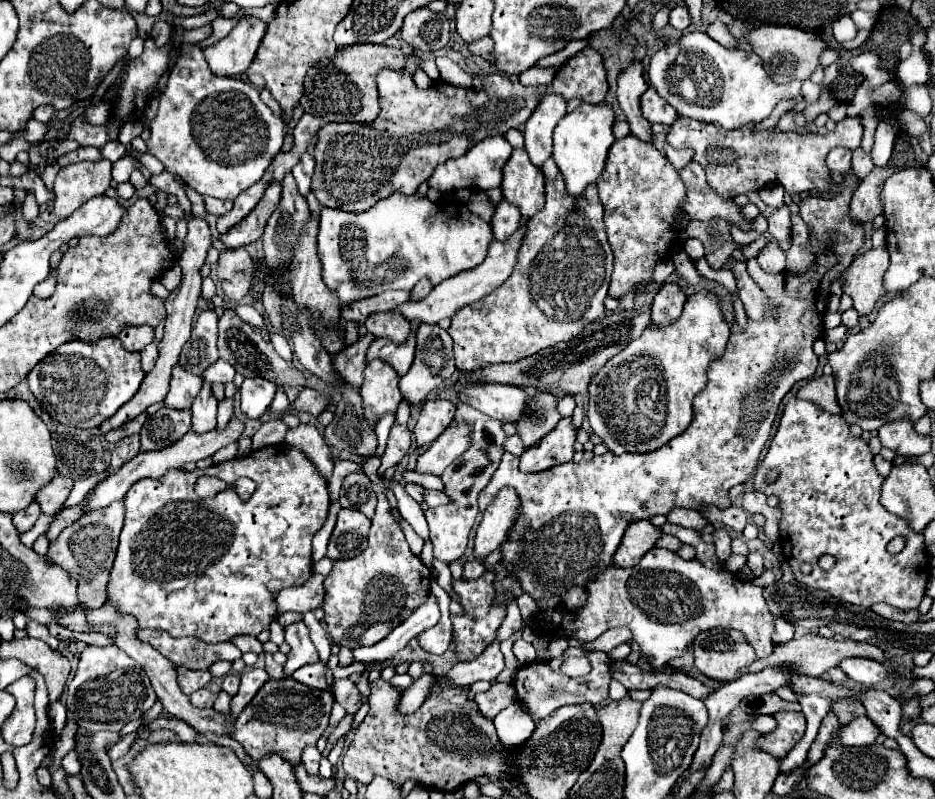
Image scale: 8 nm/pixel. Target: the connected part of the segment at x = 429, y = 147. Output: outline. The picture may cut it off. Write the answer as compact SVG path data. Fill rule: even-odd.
M591 47L561 65L551 85L539 87L525 87L499 73L481 75L481 89L455 87L443 81L429 89L417 89L407 71L395 69L381 69L375 79L381 113L373 123L325 123L317 133L311 191L325 207L361 213L391 193L413 195L439 163L465 155L489 135L505 135L509 129L521 127L543 93L559 93L565 101L581 97L593 105L601 103L607 93L601 55Z

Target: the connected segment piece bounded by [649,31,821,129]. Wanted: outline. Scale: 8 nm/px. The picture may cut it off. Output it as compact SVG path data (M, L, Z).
M691 31L681 35L677 43L665 43L651 57L649 79L655 91L669 105L673 105L681 117L705 123L721 123L725 129L763 121L771 115L780 100L789 97L790 102L794 102L794 97L798 97L800 92L805 103L815 103L821 91L821 87L809 79L802 83L793 80L775 85L753 51L727 49L713 41L705 31Z

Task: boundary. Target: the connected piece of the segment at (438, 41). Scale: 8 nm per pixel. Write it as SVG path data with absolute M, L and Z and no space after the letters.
M429 7L417 9L405 17L401 37L417 53L431 53L449 43L449 19L443 13L433 13Z

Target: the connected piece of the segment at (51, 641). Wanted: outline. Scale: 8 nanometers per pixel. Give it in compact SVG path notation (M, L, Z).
M29 621L27 623L27 633L29 633L29 637L35 637L35 639L45 641L51 649L57 649L57 645L59 645L59 641L47 631L47 627L41 625L41 623L37 623L37 621Z

